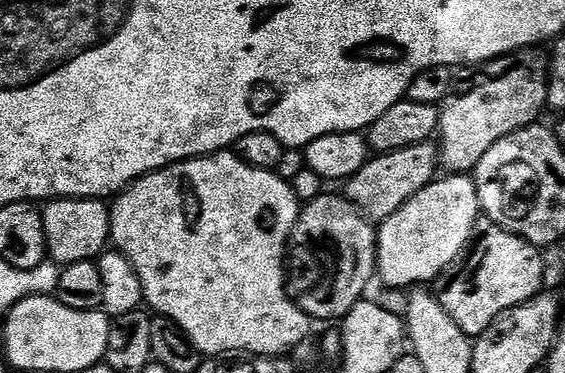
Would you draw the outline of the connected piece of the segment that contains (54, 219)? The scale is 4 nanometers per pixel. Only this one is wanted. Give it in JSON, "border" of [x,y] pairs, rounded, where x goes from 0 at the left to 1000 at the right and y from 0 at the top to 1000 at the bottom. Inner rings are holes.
{"border":[[[103,528],[88,536],[73,560],[85,686],[108,716],[177,689],[196,646],[193,566],[195,552],[184,536],[163,528]]]}

